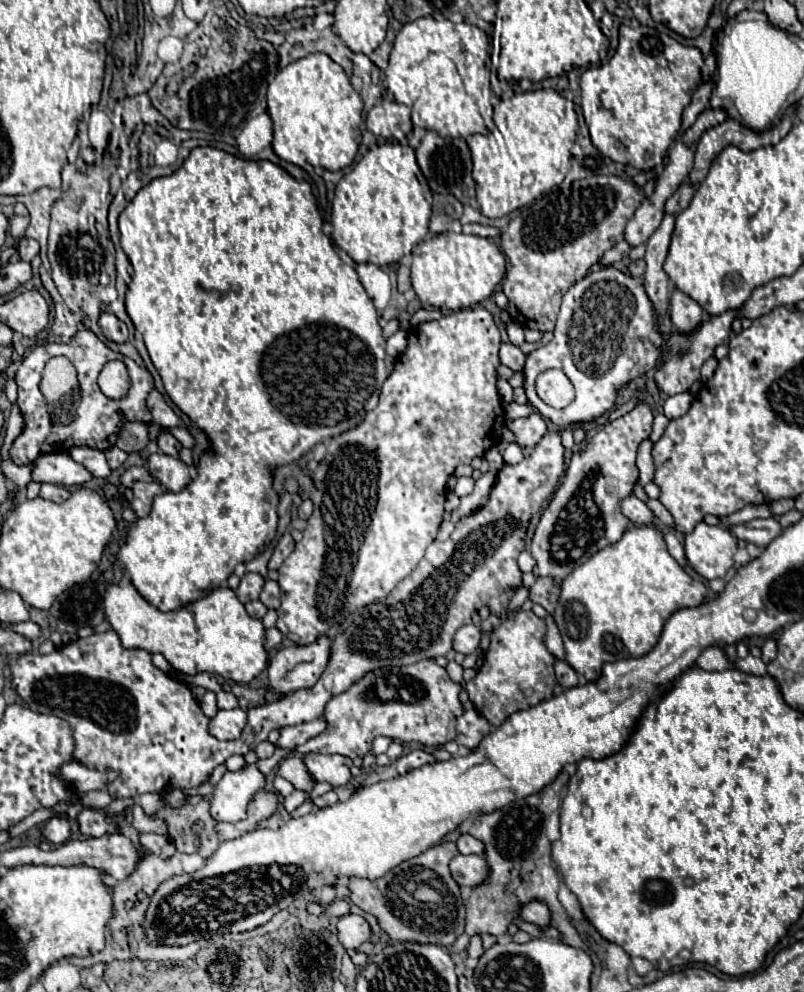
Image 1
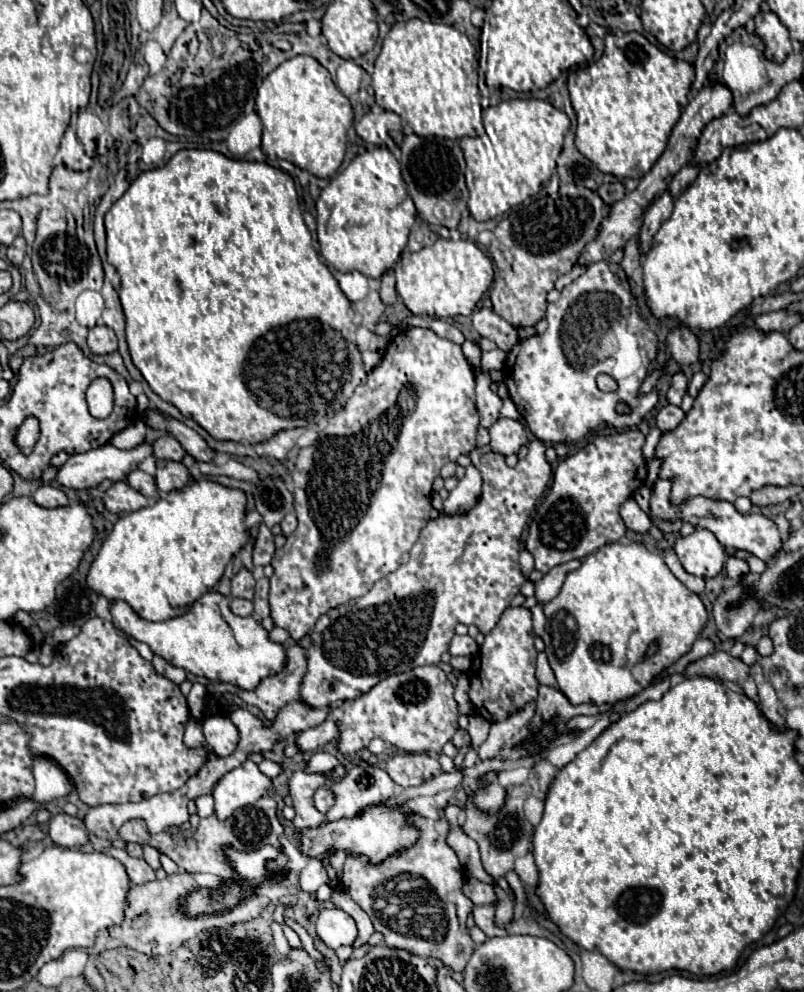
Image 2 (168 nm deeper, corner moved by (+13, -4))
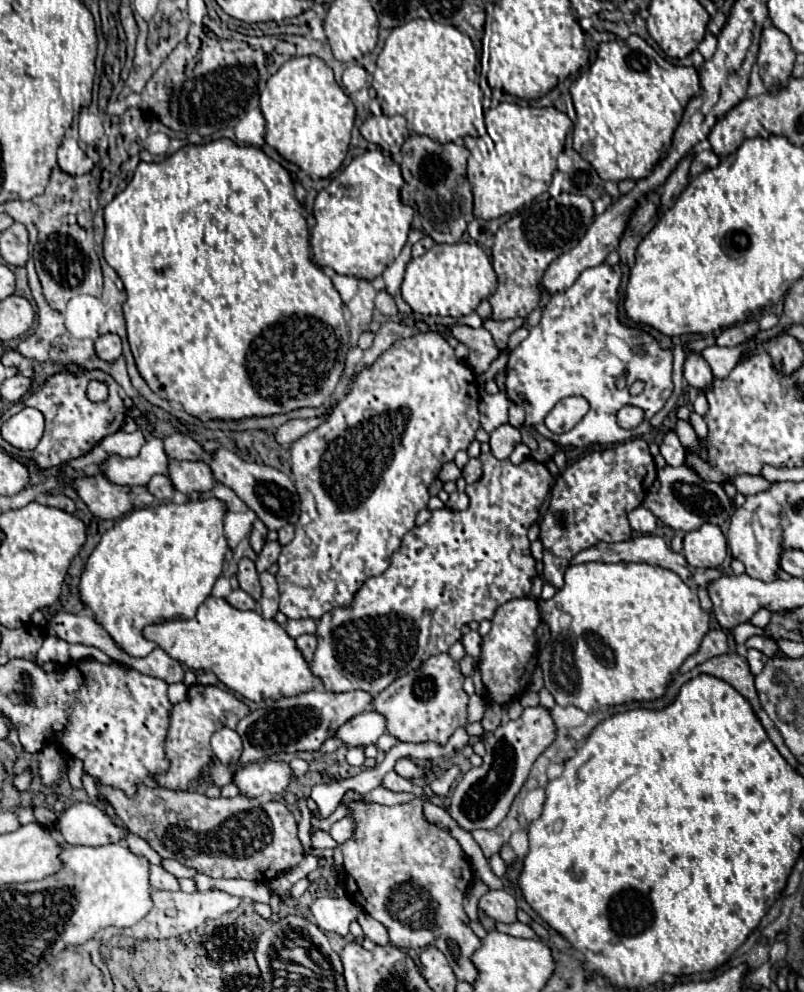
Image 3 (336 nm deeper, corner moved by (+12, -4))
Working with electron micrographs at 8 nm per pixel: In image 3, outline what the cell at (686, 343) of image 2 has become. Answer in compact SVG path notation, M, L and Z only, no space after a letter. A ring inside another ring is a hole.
M689 351L683 371L685 371L685 381L691 387L695 387L699 391L709 389L709 381L713 381L713 373L711 373L711 367L707 365L707 361L703 359L701 353Z

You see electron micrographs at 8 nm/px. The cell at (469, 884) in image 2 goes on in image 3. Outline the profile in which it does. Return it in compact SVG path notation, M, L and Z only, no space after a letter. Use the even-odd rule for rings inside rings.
M489 889L479 901L479 909L485 911L485 915L495 921L503 921L503 923L517 921L517 917L515 917L517 903L507 891L491 891Z

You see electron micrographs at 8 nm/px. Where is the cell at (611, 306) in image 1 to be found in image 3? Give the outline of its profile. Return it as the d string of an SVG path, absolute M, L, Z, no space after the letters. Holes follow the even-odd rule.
M601 263L585 269L577 281L551 297L543 309L541 323L529 329L529 337L523 339L507 361L507 397L525 409L525 427L535 425L537 431L563 447L583 447L589 443L621 443L633 437L649 433L649 421L663 409L673 393L671 369L673 355L657 345L657 341L635 327L627 327L619 321L619 265ZM627 371L627 387L619 391L615 387L617 377ZM641 379L645 383L643 393L633 397L629 385ZM565 397L583 397L589 401L587 415L575 425L575 429L555 435L545 425L545 415ZM623 405L637 405L645 411L645 421L635 429L621 429L615 421L617 411Z

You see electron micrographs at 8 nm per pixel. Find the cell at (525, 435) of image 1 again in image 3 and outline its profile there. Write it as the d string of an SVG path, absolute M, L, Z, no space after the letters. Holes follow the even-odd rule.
M505 423L501 427L497 427L493 433L491 433L491 439L489 439L489 445L491 445L491 453L497 457L497 459L507 459L515 445L521 443L521 433L517 427L513 427L511 423Z

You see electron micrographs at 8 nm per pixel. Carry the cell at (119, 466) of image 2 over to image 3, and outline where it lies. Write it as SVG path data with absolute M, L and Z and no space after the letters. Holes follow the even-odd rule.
M151 437L139 451L137 457L127 459L119 455L109 455L97 465L97 473L105 475L107 481L117 485L145 485L153 475L167 473L169 459L163 451L163 441Z

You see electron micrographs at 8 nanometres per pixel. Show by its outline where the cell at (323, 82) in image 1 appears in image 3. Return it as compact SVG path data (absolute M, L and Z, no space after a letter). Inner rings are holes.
M319 57L289 59L267 79L259 104L267 121L265 141L277 149L283 159L301 167L311 179L325 179L341 167L349 149L355 105L335 83L333 71Z

